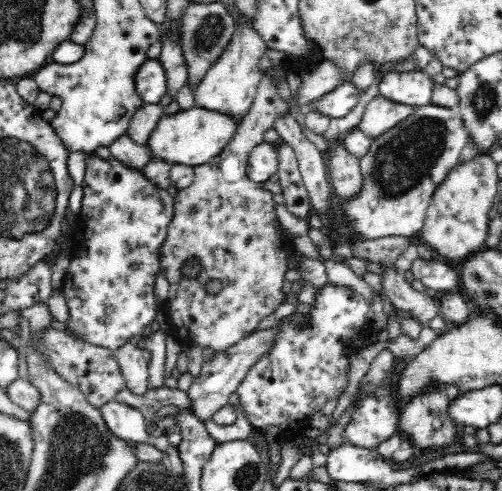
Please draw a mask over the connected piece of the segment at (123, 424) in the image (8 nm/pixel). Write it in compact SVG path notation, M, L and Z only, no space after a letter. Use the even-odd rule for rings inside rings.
M115 400L102 405L99 409L114 436L128 442L152 445L162 451L166 457L168 456L170 445L167 428L162 431L163 434L160 432L154 436L148 435L144 415L138 409Z

